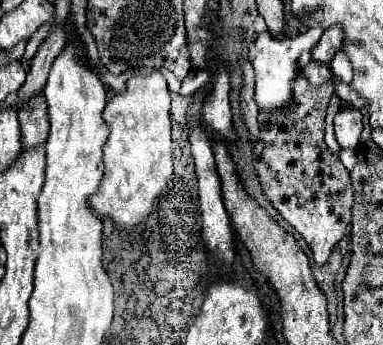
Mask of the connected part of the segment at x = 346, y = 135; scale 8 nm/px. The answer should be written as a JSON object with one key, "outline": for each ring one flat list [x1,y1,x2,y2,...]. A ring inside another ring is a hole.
{"outline":[[341,110,335,118,335,138,341,148,357,148,361,136,361,112,359,110]]}

